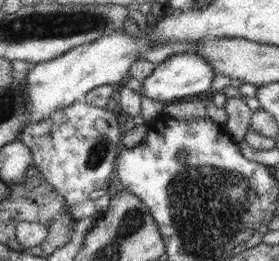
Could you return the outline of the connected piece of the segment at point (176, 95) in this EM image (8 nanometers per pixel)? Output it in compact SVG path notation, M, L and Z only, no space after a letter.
M196 53L175 54L156 64L153 73L149 77L141 79L139 94L164 103L192 99L199 94L207 93L211 89L211 83L215 76L213 66L203 56Z

